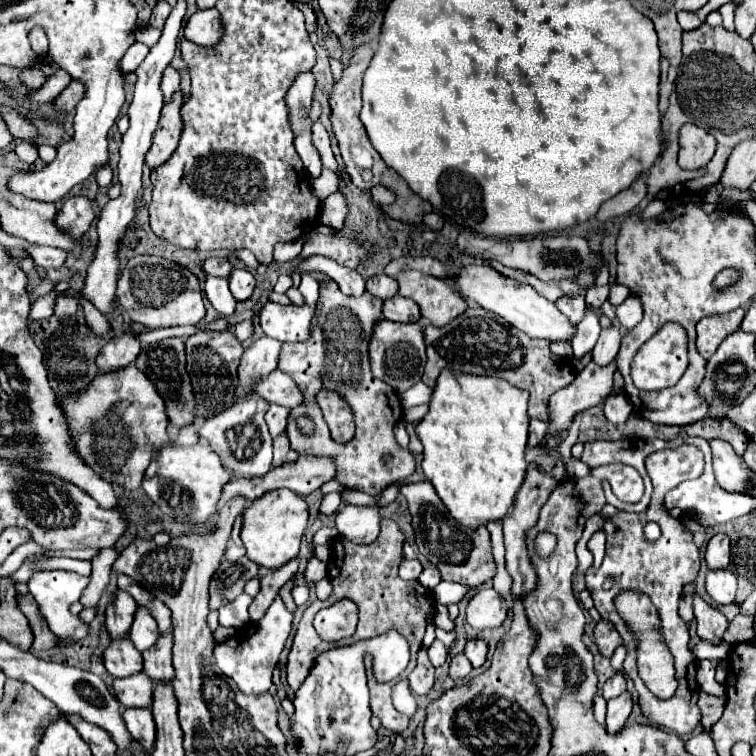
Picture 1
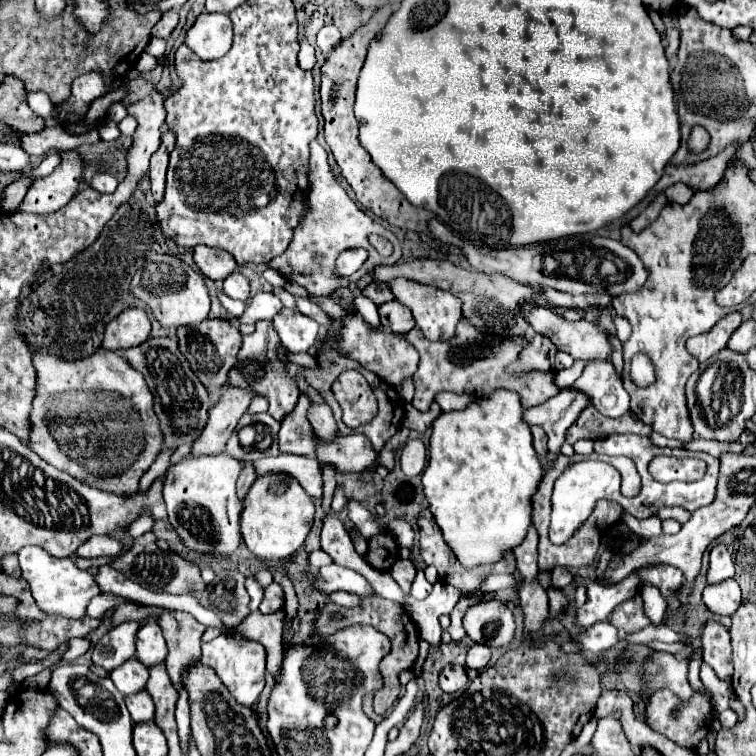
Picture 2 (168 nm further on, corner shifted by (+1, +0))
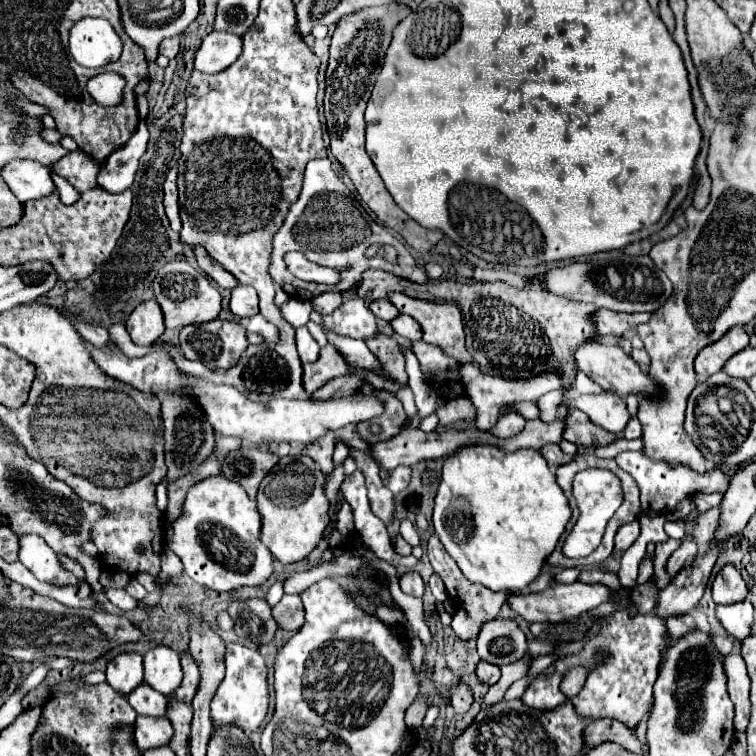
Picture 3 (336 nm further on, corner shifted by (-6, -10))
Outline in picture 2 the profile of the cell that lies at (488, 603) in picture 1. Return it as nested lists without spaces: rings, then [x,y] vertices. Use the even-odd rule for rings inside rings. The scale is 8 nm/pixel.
[[[483,601],[467,609],[463,617],[465,633],[489,649],[505,647],[515,637],[513,613],[501,601]]]

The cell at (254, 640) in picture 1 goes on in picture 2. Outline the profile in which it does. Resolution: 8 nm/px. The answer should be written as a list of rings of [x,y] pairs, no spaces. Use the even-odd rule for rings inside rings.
[[[221,633],[221,637],[213,639],[211,643],[203,643],[201,663],[217,673],[221,683],[231,691],[239,705],[253,707],[265,687],[265,659],[267,651],[261,643],[239,643],[229,633]]]

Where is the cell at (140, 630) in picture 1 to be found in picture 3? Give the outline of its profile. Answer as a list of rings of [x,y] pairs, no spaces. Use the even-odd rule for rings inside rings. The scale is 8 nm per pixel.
[[[166,645],[150,649],[144,655],[144,681],[168,697],[182,683],[178,653]]]

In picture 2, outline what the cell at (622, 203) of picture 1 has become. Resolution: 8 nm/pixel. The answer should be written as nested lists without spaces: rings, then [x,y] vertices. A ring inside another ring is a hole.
[[[731,143],[725,151],[721,151],[719,155],[701,161],[701,163],[693,163],[693,165],[667,165],[665,175],[661,177],[661,181],[657,183],[652,191],[665,191],[669,185],[673,183],[685,183],[691,185],[695,191],[705,191],[705,189],[713,189],[725,173],[727,161],[739,151],[739,145]]]

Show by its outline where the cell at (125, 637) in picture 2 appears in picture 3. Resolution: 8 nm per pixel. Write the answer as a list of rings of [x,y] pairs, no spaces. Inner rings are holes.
[[[132,651],[112,657],[106,667],[106,681],[116,691],[128,695],[134,687],[142,683],[142,655]]]

